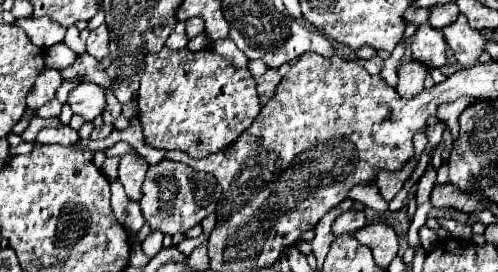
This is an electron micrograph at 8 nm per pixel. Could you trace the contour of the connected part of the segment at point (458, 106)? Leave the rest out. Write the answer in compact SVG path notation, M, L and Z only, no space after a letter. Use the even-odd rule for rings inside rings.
M460 98L460 100L452 102L452 104L442 104L442 106L438 108L438 112L436 112L438 120L442 120L442 122L448 124L448 128L452 130L452 136L454 136L454 138L458 136L458 126L456 126L456 120L454 120L454 118L456 118L456 114L462 112L470 102L476 102L476 98Z

